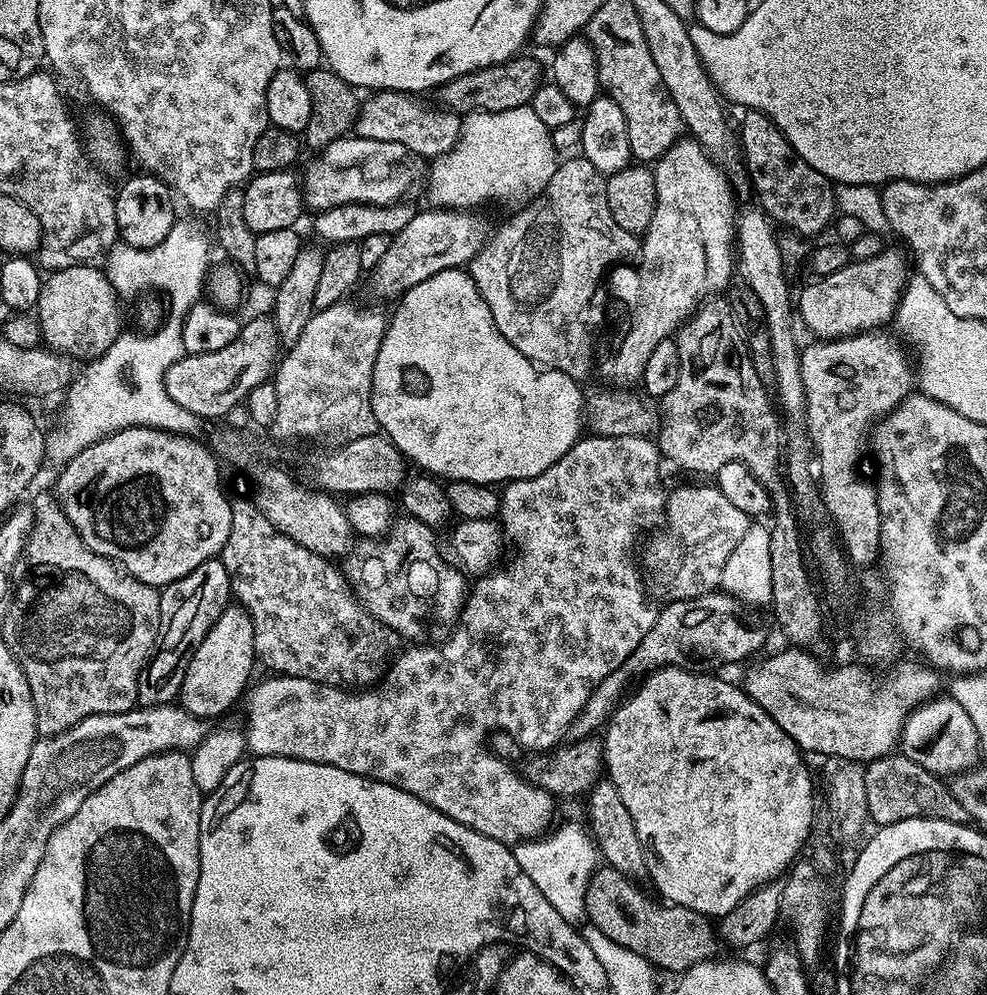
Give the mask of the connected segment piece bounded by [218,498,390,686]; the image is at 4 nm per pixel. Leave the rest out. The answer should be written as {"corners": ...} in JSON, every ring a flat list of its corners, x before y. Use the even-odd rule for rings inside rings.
{"corners":[[248,498,231,501,230,538,226,538,218,559,232,577,232,596,246,609,254,626,256,659,282,676,310,678,329,686,372,686,385,675,390,664,390,633,380,621,361,608,348,591,341,573,331,559,319,556,275,529]]}

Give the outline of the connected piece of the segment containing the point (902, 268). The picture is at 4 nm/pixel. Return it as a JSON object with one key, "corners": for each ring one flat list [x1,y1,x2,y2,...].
{"corners":[[892,246,885,247,883,252,872,258,866,258,865,260,853,259,851,263,848,263,844,268,838,270,836,273,831,273,828,276,821,276,814,279,813,284,808,284,801,290,800,296,798,292,798,320,805,324,810,331,813,332,813,337,819,338,821,341,825,340,840,340,844,336,859,336,861,334,871,333,873,330,880,330,884,323,891,321,896,314,896,308,900,304,900,296,904,292,905,284,909,283,910,276,908,276,908,264,904,261,904,256,898,249,892,248]]}

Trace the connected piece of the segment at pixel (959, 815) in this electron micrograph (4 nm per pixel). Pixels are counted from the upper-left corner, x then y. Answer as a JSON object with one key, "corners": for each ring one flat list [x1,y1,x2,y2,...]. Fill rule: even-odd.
{"corners":[[889,754,880,756,876,760,867,761,864,774,866,816,868,820,873,820,873,825,883,826,894,822,902,822,903,820,945,820,955,824,969,823,966,810,962,810,958,798,954,798,951,787,941,777,935,776,930,770,922,770,922,766,918,766,918,762,906,758,903,754]]}

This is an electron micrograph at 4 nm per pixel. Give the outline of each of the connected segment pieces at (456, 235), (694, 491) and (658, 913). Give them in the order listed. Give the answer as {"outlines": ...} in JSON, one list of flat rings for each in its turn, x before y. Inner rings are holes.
{"outlines":[[[435,206,427,210,429,212,417,211,410,222,406,222,406,226,402,226,402,230,392,236,390,250,386,250,386,254,370,270,368,284,378,299,395,301,416,283,426,282,426,278,442,270,464,268,484,245,486,231,472,217,475,215,471,211]],[[684,484,673,492,671,489,666,496,668,528,650,537,644,548,646,588,660,602,689,600,717,591,726,558,734,554,734,546,738,546,742,534,746,534,749,516,732,505,719,488,708,484]],[[607,866,597,867,588,879,583,898,587,923,620,946,642,954,653,967,664,968,675,974,689,970,715,953,716,932,707,917,686,907,653,904,639,888,620,871]]]}

